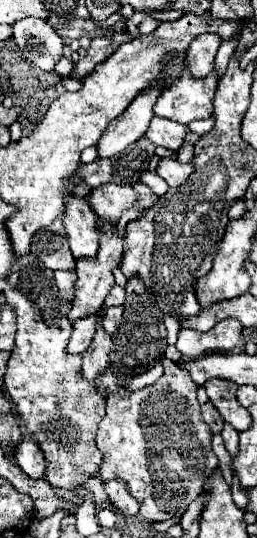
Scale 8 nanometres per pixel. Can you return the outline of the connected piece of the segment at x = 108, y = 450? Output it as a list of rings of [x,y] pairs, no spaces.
[[[165,358],[165,374],[143,390],[131,392],[129,398],[115,394],[115,398],[107,398],[107,414],[97,430],[97,448],[103,454],[103,464],[99,474],[103,480],[123,478],[131,490],[131,494],[141,504],[139,514],[157,522],[161,518],[183,516],[189,502],[193,502],[203,492],[203,482],[211,472],[219,466],[219,460],[211,448],[213,432],[203,422],[199,402],[197,402],[197,386],[191,382],[187,370],[183,370],[177,362]]]

